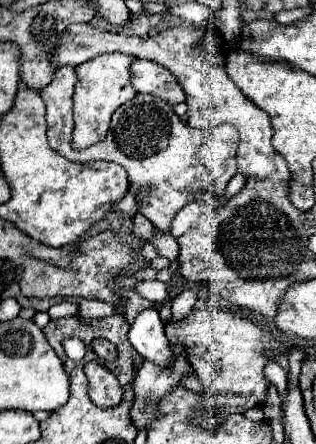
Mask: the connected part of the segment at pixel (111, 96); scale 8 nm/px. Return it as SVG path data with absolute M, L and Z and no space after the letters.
M111 52L111 54L103 54L95 60L89 60L89 62L83 62L77 66L79 82L75 86L75 96L73 96L75 130L73 130L73 138L71 138L71 144L75 150L83 150L83 148L93 146L95 142L101 142L107 134L111 114L121 104L129 102L137 94L137 90L131 86L131 72L129 72L133 60L135 58L131 54Z

